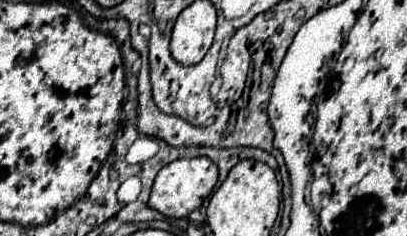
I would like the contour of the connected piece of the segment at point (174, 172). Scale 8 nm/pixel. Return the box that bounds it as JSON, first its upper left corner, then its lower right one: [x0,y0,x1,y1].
[149,157,217,219]

